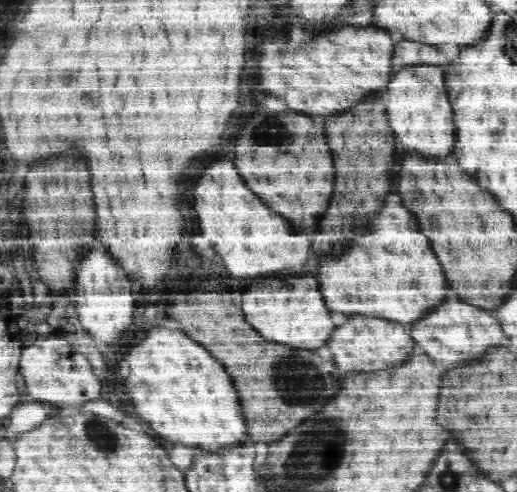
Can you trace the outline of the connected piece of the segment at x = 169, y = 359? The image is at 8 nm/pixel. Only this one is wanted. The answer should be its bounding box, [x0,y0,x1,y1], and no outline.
[125,328,249,452]

